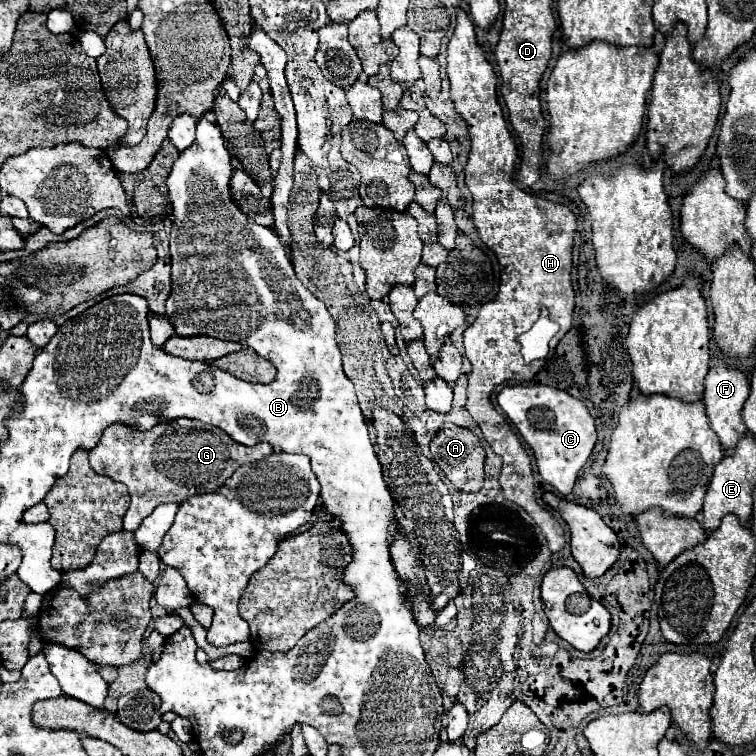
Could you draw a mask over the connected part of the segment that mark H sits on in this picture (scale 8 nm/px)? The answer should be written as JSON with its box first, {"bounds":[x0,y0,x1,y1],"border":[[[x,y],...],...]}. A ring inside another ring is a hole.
{"bounds":[463,142,577,552],"border":[[[471,142],[471,152],[465,166],[465,182],[473,194],[473,222],[479,238],[495,252],[501,264],[501,286],[497,298],[489,302],[487,308],[479,310],[477,320],[463,334],[465,354],[473,364],[467,388],[467,410],[479,424],[493,452],[503,460],[499,482],[505,498],[519,504],[539,524],[549,542],[549,548],[553,552],[559,552],[565,546],[563,526],[537,504],[531,460],[523,450],[517,434],[511,432],[505,416],[497,414],[489,396],[497,384],[503,384],[507,380],[531,380],[535,376],[537,370],[515,366],[515,356],[519,352],[517,336],[529,330],[539,314],[539,308],[547,308],[549,318],[559,324],[559,332],[555,334],[551,348],[555,348],[559,338],[571,328],[575,308],[575,292],[571,284],[571,250],[577,230],[577,218],[567,206],[549,202],[519,188],[513,180],[515,162],[515,142]]]}

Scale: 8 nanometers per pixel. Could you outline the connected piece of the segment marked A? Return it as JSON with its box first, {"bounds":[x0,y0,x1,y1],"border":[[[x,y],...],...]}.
{"bounds":[431,422,485,492],"border":[[[445,422],[431,442],[431,454],[433,454],[433,460],[437,462],[437,466],[441,468],[441,472],[445,474],[445,478],[457,490],[463,490],[463,492],[479,492],[481,490],[485,450],[483,450],[479,438],[471,430],[455,426],[451,422]]]}

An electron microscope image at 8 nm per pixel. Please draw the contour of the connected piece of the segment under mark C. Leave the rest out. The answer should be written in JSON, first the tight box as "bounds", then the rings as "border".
{"bounds":[497,384,597,494],"border":[[[545,384],[505,386],[497,394],[497,402],[531,446],[541,478],[555,486],[561,494],[569,494],[575,486],[579,470],[589,460],[597,442],[595,420],[591,418],[587,406],[571,394]]]}

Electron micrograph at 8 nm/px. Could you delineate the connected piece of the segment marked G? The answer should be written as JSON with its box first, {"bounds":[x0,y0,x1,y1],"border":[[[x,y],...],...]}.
{"bounds":[89,418,273,530],"border":[[[177,418],[145,432],[111,424],[99,444],[89,452],[89,460],[97,474],[119,480],[129,488],[131,508],[125,512],[123,530],[137,530],[141,520],[149,516],[155,506],[165,502],[181,504],[187,498],[217,492],[239,466],[263,460],[271,452],[273,448],[267,442],[247,448],[237,444],[221,428],[191,418]]]}

